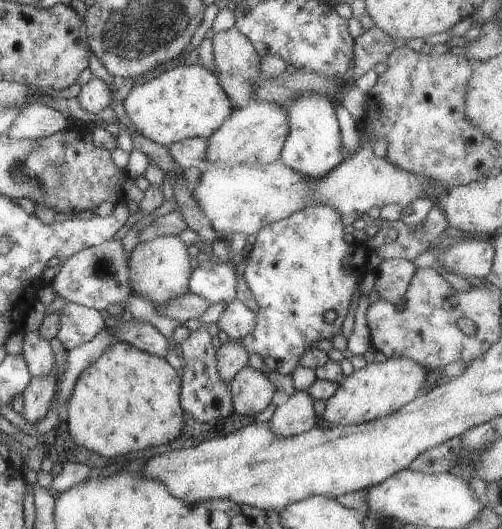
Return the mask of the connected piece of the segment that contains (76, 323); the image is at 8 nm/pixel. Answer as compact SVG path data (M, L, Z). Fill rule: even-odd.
M72 303L65 304L60 311L59 337L67 350L85 344L107 328L98 310Z

